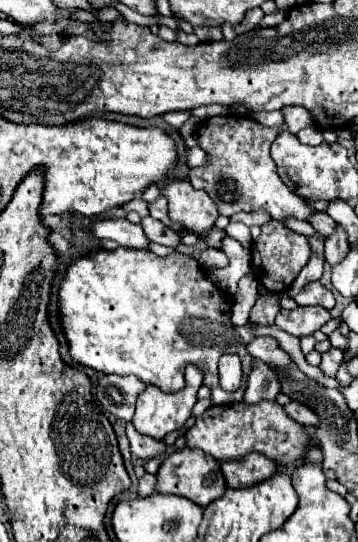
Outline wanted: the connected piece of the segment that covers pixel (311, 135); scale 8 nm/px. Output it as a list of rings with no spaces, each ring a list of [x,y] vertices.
[[[311,125],[311,127],[301,129],[301,131],[297,133],[297,139],[299,139],[301,143],[305,143],[305,145],[319,145],[323,137],[321,137],[321,131]]]

